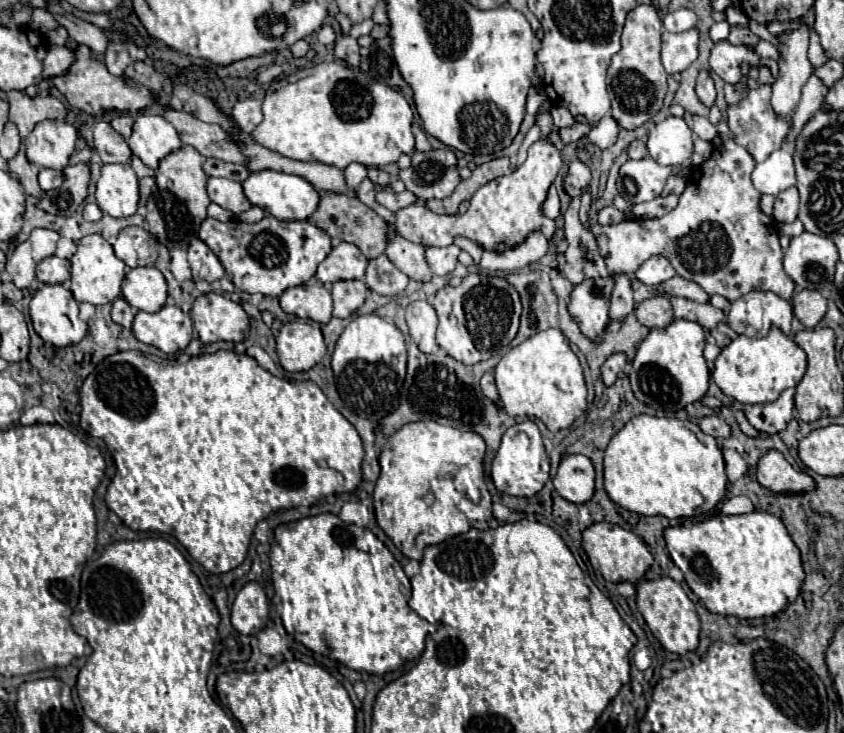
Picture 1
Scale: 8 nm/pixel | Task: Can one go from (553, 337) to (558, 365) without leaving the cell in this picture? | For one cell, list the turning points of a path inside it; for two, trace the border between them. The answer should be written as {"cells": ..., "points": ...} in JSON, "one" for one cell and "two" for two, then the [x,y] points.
{"cells":"one","points":[[551,351]]}

